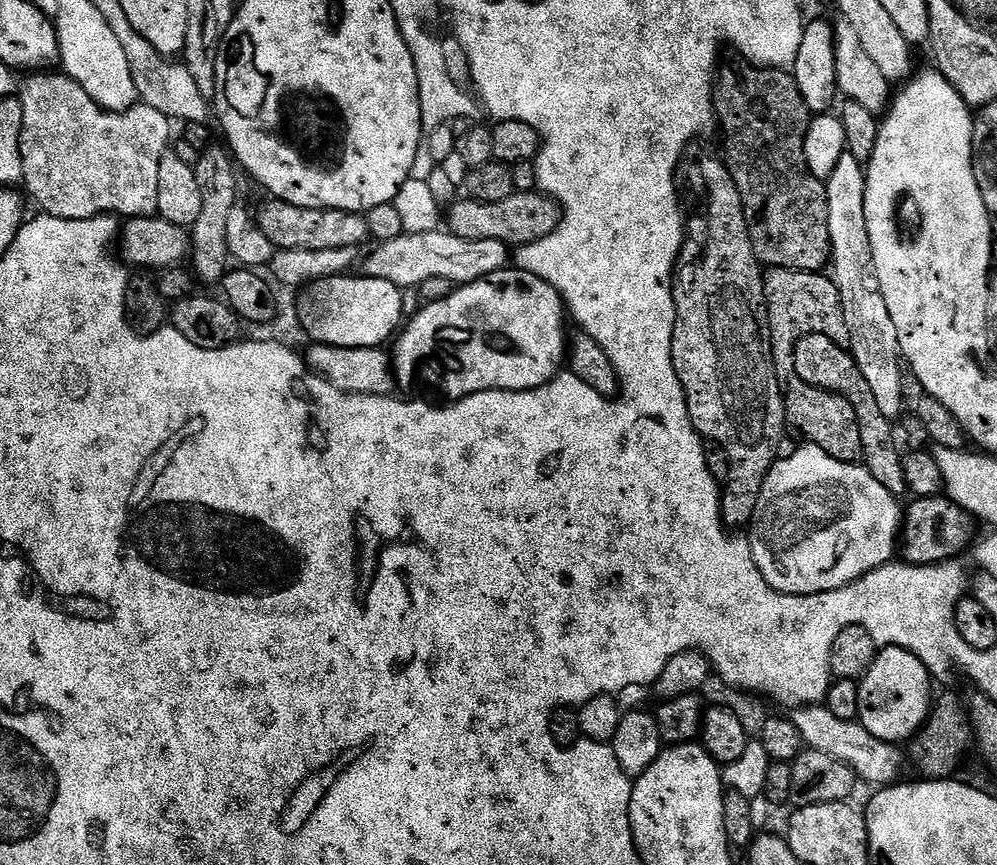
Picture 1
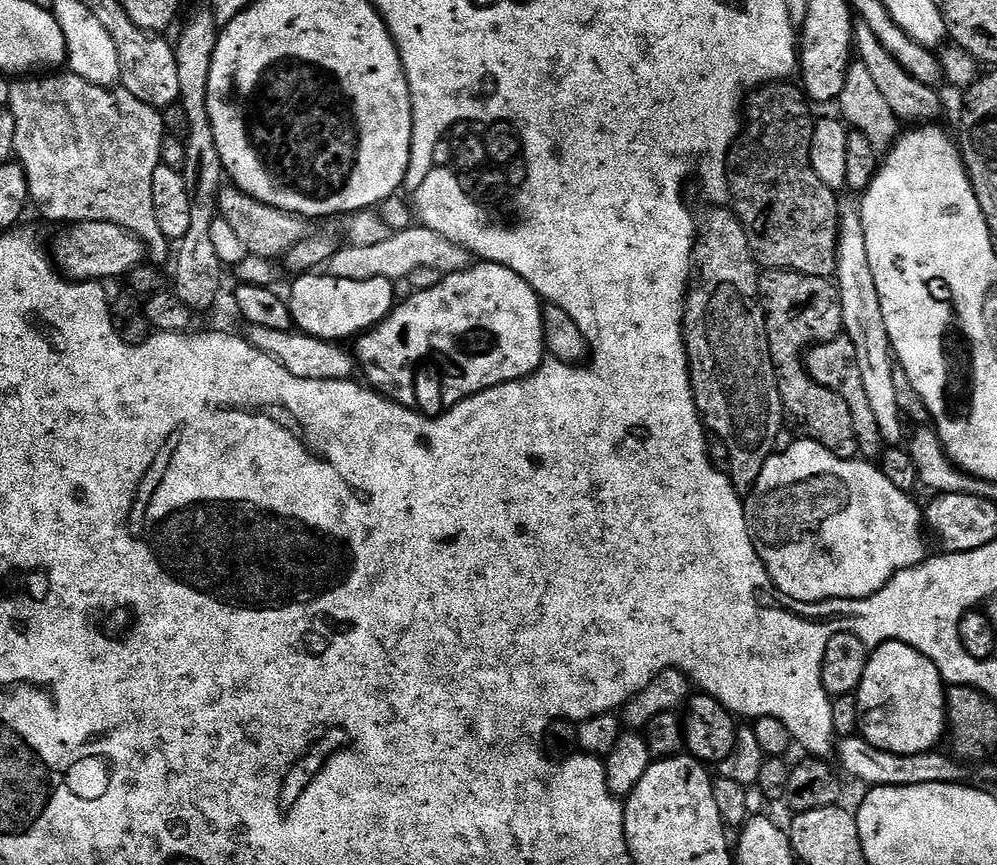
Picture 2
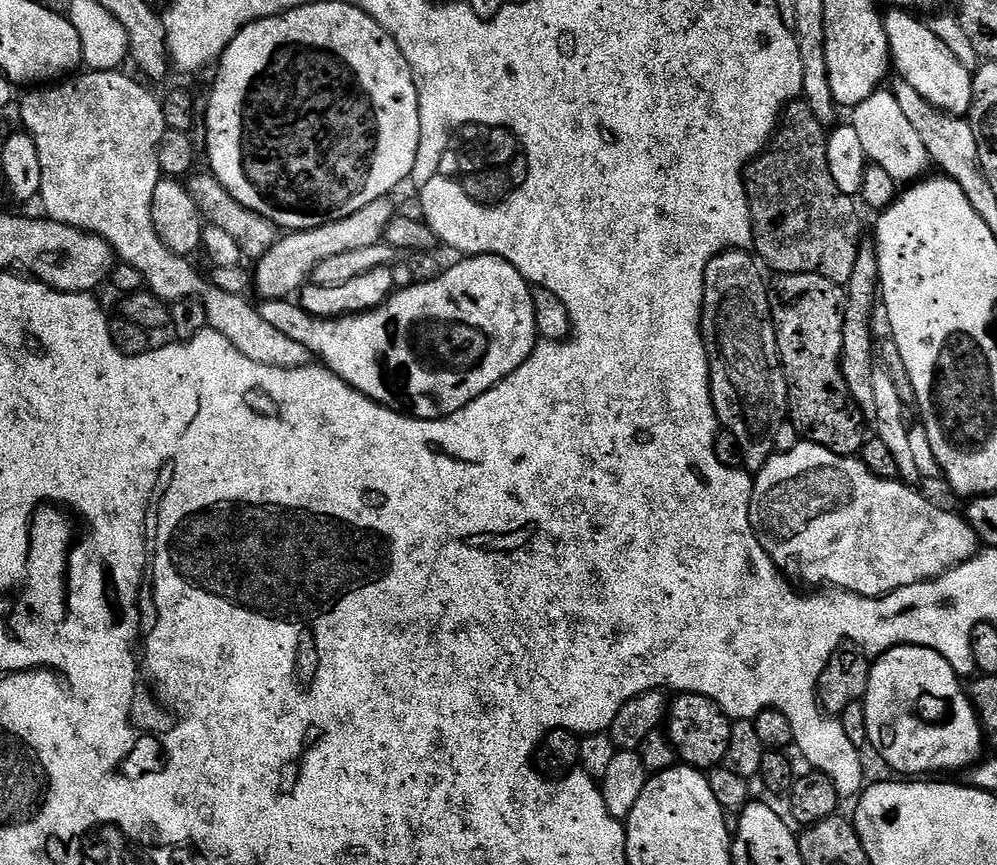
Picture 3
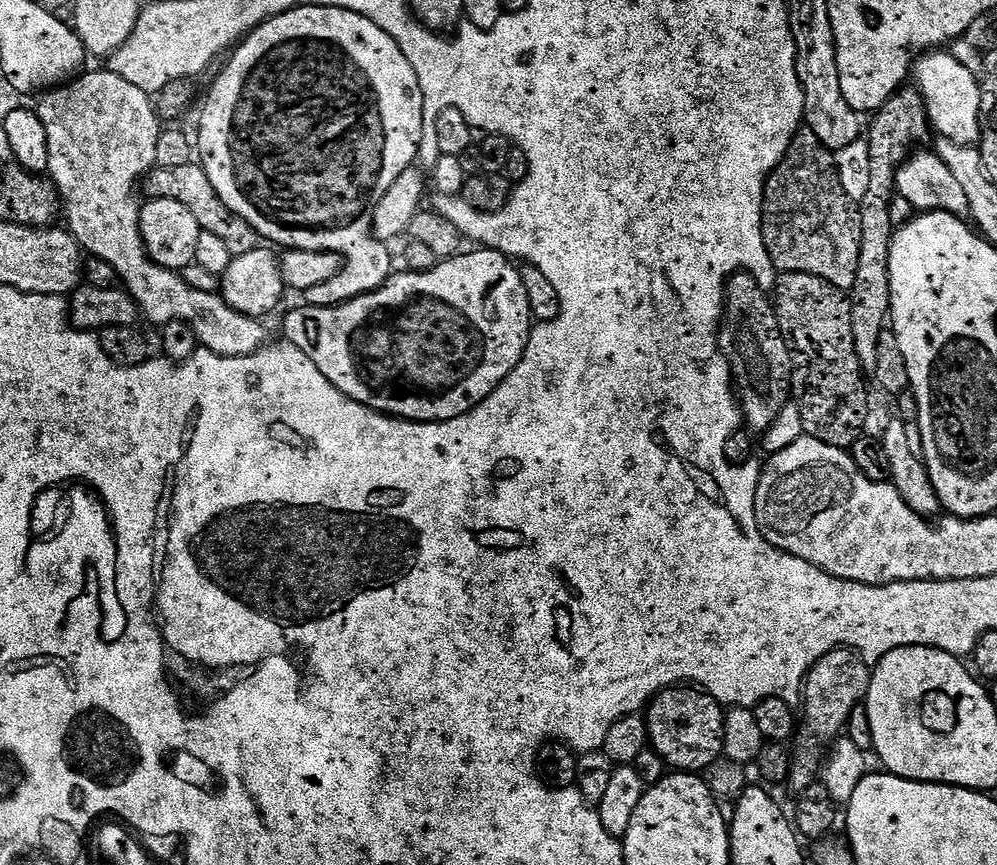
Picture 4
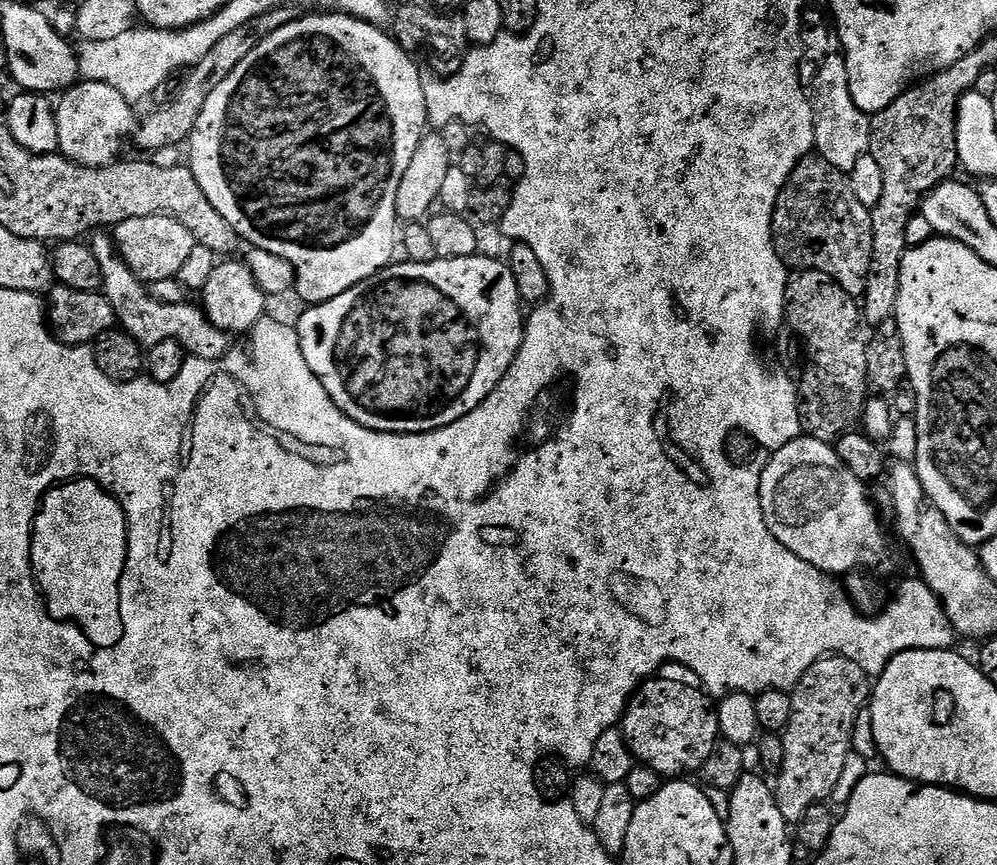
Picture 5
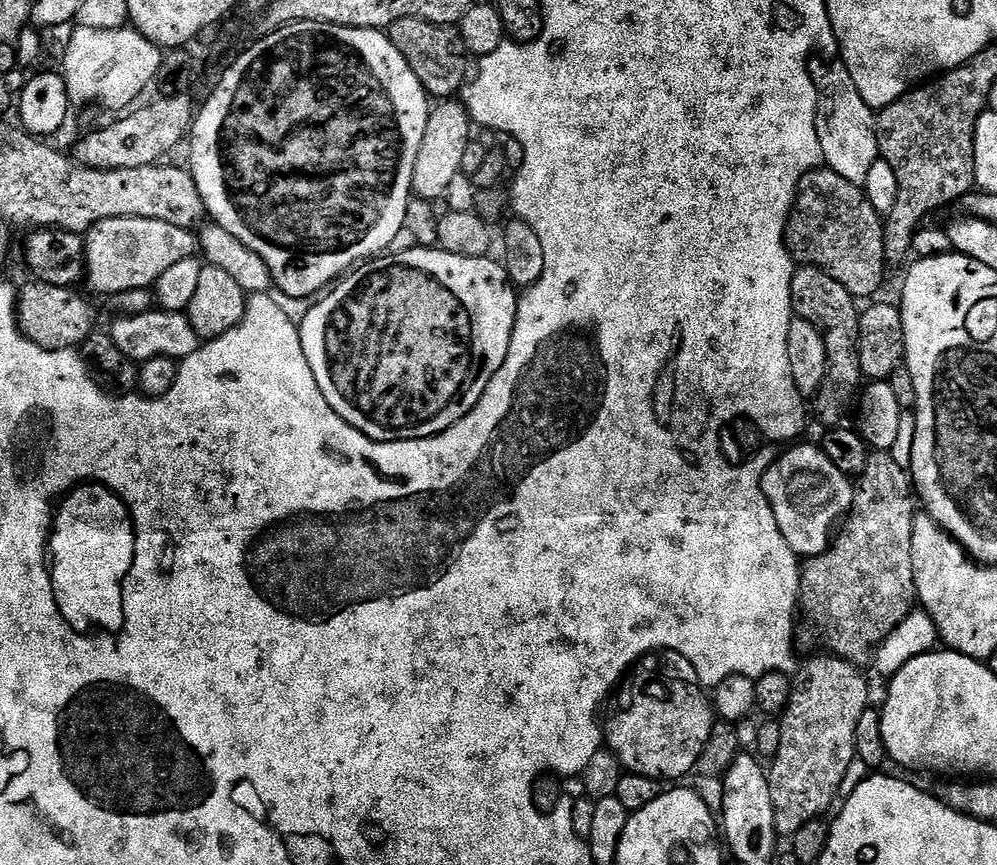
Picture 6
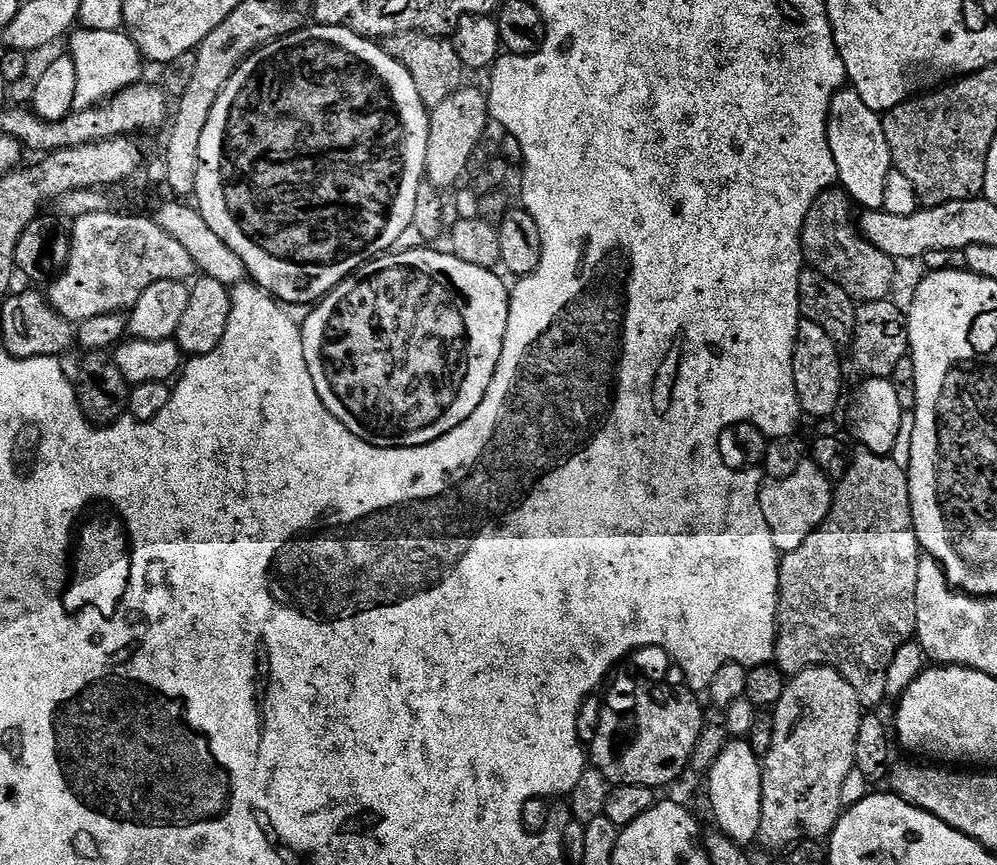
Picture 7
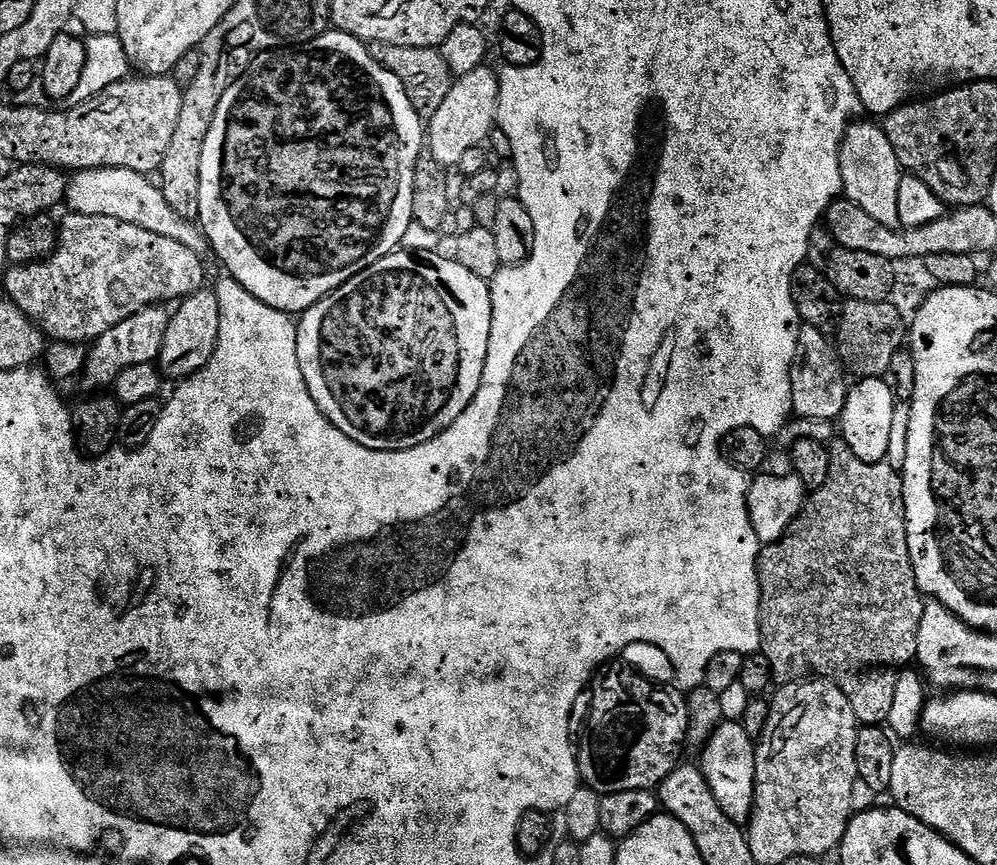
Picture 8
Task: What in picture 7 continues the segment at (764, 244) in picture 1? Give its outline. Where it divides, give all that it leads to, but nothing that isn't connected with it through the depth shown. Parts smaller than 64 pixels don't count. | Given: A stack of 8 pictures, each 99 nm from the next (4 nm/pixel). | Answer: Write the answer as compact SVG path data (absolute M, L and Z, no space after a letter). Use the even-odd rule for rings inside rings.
M839 186L826 189L816 199L814 206L810 206L804 228L800 231L800 249L804 252L805 265L842 286L842 290L846 290L852 300L887 300L893 295L892 283L896 280L897 261L882 254L882 250L878 250L860 235L852 211L852 199Z

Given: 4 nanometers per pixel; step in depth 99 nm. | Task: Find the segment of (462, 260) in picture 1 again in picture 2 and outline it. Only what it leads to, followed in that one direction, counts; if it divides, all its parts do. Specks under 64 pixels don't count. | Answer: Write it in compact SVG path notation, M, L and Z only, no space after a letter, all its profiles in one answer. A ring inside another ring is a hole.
M413 226L401 232L393 232L386 242L378 242L374 246L347 246L337 247L331 260L326 265L326 272L332 280L349 280L350 282L366 282L370 278L386 278L393 282L407 281L410 274L419 268L438 270L442 274L462 272L473 263L474 256L455 245L449 239L436 234L423 226Z

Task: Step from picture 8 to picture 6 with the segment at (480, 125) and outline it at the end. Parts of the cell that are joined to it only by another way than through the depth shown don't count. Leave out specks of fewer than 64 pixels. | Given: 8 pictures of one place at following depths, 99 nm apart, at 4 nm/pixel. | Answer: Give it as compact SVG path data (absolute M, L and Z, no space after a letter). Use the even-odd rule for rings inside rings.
M440 102L437 104L440 105L437 108L435 105L428 113L426 134L418 150L418 162L414 162L412 190L424 202L443 201L447 197L451 182L460 175L462 154L466 154L466 146L473 139L474 125L463 103Z

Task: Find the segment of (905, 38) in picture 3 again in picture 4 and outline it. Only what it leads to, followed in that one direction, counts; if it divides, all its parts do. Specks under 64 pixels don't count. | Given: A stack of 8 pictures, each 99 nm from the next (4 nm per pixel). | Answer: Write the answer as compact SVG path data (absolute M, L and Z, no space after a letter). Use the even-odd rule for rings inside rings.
M933 50L915 59L912 78L924 99L928 118L933 129L940 131L943 139L955 144L975 145L980 138L980 81L970 74L962 62L952 57L951 51Z

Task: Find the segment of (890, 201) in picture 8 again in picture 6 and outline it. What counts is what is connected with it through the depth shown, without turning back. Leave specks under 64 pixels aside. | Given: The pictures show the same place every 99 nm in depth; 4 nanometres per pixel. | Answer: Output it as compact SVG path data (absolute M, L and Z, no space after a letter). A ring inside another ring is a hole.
M836 62L829 68L813 63L811 70L818 94L816 129L824 155L823 163L834 174L846 178L846 182L862 186L874 162L881 159L876 137L877 113L858 94L858 86L854 86L854 78L850 78L850 70L843 62Z

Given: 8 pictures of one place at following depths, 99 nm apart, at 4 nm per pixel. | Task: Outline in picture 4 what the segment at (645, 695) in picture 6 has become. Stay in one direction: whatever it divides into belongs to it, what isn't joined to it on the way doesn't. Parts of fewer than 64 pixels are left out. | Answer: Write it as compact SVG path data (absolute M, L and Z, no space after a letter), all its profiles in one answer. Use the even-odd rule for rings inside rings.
M695 686L665 688L646 709L648 742L676 772L703 773L724 754L725 709L713 696Z

